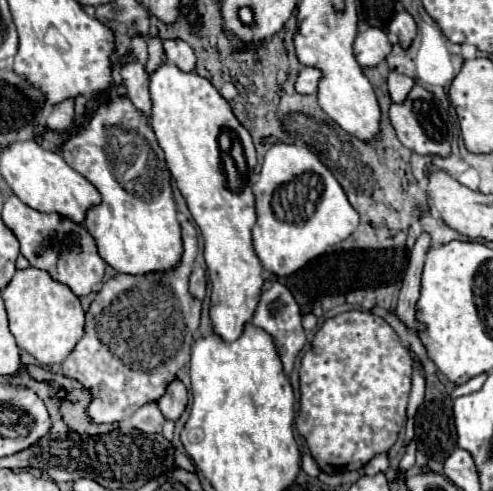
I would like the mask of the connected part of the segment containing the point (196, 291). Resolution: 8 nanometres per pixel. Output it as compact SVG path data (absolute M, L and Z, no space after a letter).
M203 268L193 270L191 278L189 278L189 292L191 292L191 296L197 298L197 300L203 300L205 298L205 288L207 288L205 270Z

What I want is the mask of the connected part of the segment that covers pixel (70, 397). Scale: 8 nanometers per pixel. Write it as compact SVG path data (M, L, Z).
M27 366L27 370L29 370L31 378L35 378L35 380L51 380L51 382L55 382L55 386L67 388L67 400L61 402L61 414L63 414L65 424L73 432L95 436L95 434L111 432L113 428L119 426L117 422L115 424L95 424L95 422L91 422L91 418L87 414L87 406L91 404L91 392L81 382L67 378L67 376L61 376L61 374L49 374L39 366Z

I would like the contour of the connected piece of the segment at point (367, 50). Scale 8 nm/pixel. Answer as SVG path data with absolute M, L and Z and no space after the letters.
M371 26L365 32L357 34L353 50L355 50L355 58L361 66L377 66L391 52L391 42L389 42L385 30Z

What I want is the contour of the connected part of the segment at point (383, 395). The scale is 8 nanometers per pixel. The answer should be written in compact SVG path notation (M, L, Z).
M349 310L327 318L315 332L311 348L301 358L299 368L299 414L295 426L305 436L311 456L325 474L343 474L363 468L373 456L389 452L395 444L411 392L413 358L401 344L395 330L379 316L361 310Z

